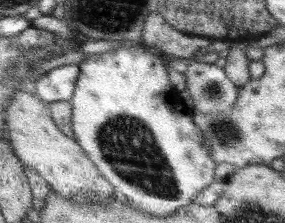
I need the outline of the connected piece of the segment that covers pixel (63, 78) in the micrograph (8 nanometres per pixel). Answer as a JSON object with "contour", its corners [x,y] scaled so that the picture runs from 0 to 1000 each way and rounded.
{"contour":[[[218,291],[161,323],[133,363],[116,422],[151,457],[242,448],[267,390],[281,296]]]}

